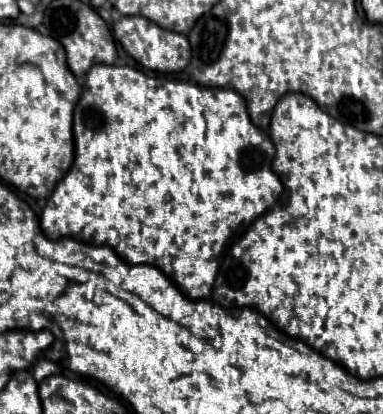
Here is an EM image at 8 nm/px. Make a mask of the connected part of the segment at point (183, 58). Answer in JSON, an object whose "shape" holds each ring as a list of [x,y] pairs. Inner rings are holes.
{"shape":[[[122,16],[114,24],[114,36],[124,46],[124,50],[134,60],[138,60],[144,68],[158,70],[158,72],[180,72],[190,62],[190,44],[186,34],[160,28],[158,24],[152,24],[144,16]]]}

